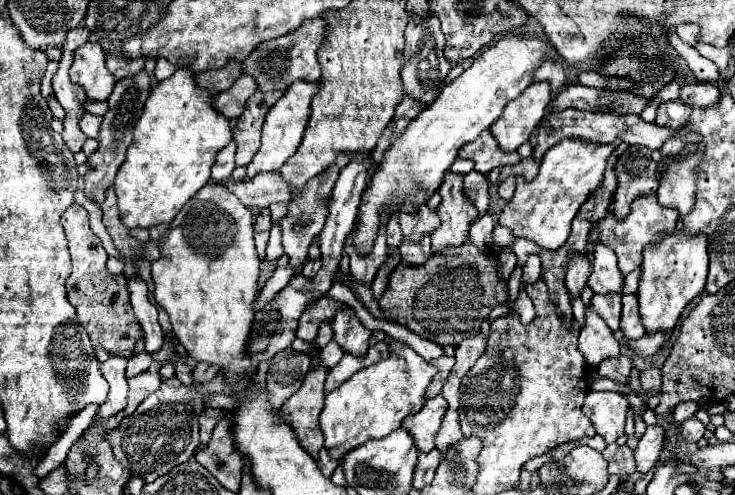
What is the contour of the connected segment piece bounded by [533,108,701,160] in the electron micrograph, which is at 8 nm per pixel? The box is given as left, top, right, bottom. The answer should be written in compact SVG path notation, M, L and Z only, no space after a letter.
M569 108L569 110L563 110L561 116L557 116L557 114L547 115L540 123L537 130L537 144L533 148L533 158L541 160L545 150L555 146L563 138L585 138L585 140L595 140L595 142L601 142L601 144L609 144L609 142L615 142L619 138L619 140L623 140L627 144L645 146L649 150L661 150L661 146L669 138L679 138L685 144L699 144L701 142L701 136L697 132L685 130L685 126L681 126L677 130L665 128L665 126L657 126L655 122L645 122L639 114L615 116L615 114L593 114L593 112L581 112L581 110Z

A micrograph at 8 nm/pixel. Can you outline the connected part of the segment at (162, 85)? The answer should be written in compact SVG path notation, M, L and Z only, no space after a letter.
M179 68L171 78L159 82L159 86L151 90L143 114L135 124L135 138L127 150L127 158L119 168L113 184L117 194L119 218L127 230L151 228L155 224L171 222L185 206L185 202L209 182L211 166L215 162L217 152L233 140L229 120L221 118L219 112L215 112L211 100L211 94L195 84L193 72L187 68Z

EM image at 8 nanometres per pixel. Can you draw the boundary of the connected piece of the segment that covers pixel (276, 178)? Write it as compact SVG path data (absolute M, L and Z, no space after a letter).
M261 172L251 180L223 182L247 208L269 208L273 202L291 202L291 186L279 172Z

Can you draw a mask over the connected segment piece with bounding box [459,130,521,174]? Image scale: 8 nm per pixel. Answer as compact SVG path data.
M485 130L475 142L469 142L467 146L463 146L459 150L459 158L467 158L473 160L473 170L487 174L489 170L497 168L497 166L515 166L521 156L517 152L501 152L495 138L489 134L491 130Z

